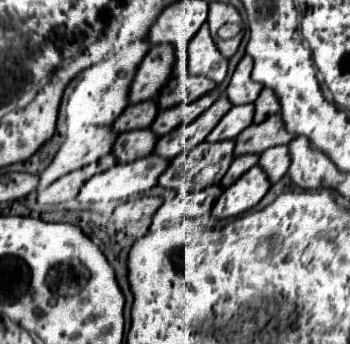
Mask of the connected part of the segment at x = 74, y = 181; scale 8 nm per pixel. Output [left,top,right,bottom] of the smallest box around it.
[37,153,117,205]

